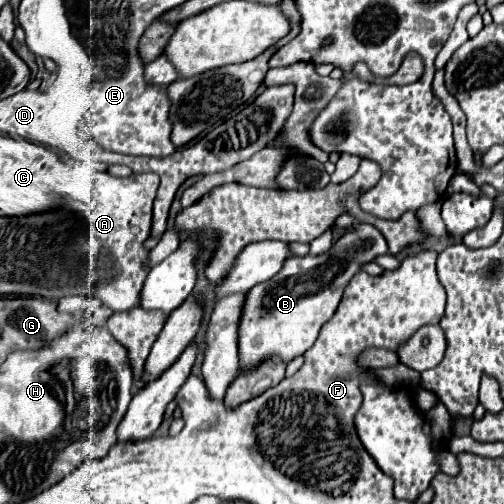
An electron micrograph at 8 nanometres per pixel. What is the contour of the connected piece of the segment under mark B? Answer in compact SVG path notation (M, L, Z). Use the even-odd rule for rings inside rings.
M358 224L324 256L292 256L284 262L282 270L272 276L272 280L250 288L242 306L242 320L238 322L240 370L252 370L274 356L282 362L302 356L316 342L322 324L336 312L348 280L364 262L370 262L378 254L386 252L388 244L382 232L370 224Z

